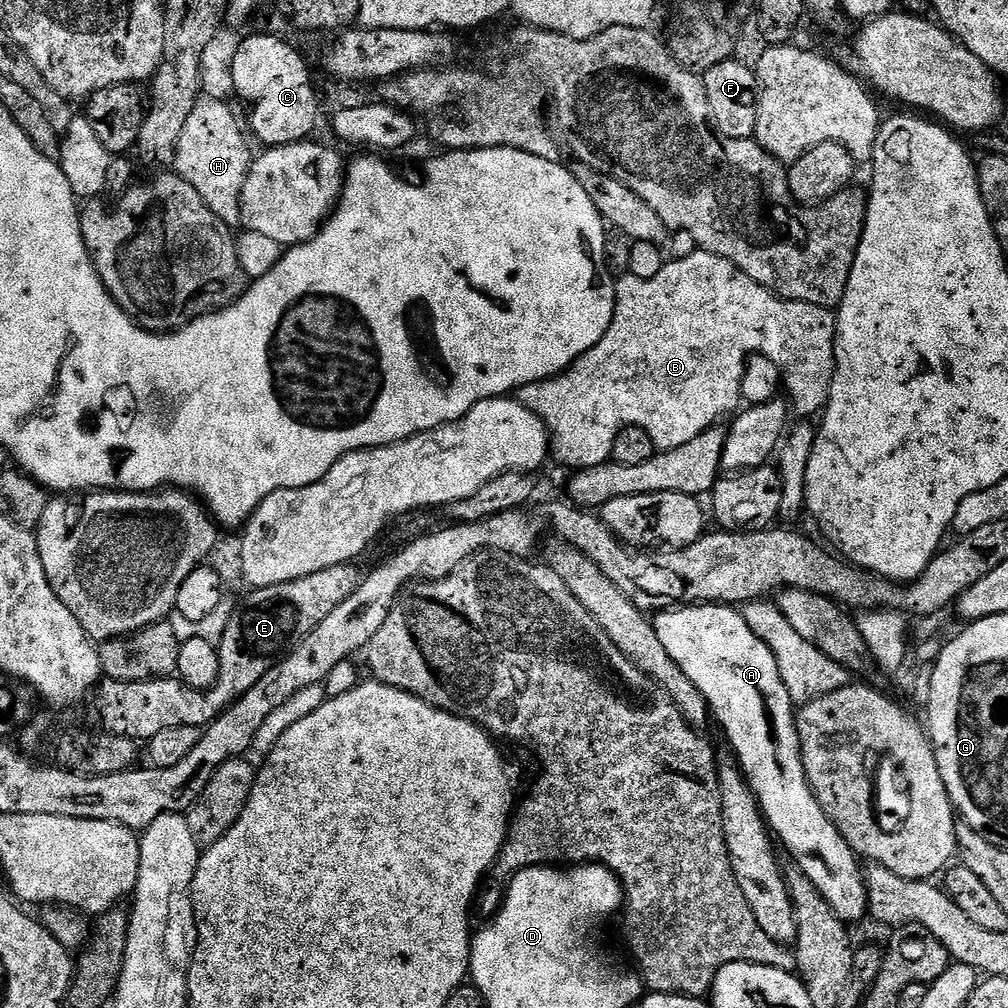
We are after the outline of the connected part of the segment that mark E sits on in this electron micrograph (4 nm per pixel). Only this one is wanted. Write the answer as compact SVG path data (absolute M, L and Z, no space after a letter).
M352 564L330 566L326 570L318 570L318 574L310 574L306 578L298 578L290 582L282 582L278 586L252 588L249 596L233 610L224 624L224 633L218 639L220 669L216 685L207 690L192 688L179 678L157 678L154 680L109 680L101 679L94 689L96 696L96 712L100 715L103 731L112 732L116 736L128 736L137 742L147 742L159 734L163 728L170 726L190 726L203 729L212 723L229 704L233 704L246 690L250 690L270 670L273 664L285 655L300 637L305 636L318 624L334 606L346 602L350 594L354 594L360 583L361 573L355 572Z

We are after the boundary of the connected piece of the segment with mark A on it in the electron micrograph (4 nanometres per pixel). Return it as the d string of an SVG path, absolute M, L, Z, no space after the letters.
M719 602L715 604L690 604L687 606L677 606L667 610L661 610L655 613L654 623L656 626L656 633L658 639L662 641L662 646L666 646L666 654L670 654L670 658L674 658L674 662L678 662L678 666L682 670L682 674L686 674L686 678L690 678L690 682L694 682L694 686L698 686L700 693L706 698L711 715L720 723L720 728L724 731L724 736L728 739L730 747L736 751L734 755L735 763L738 765L741 772L744 773L745 780L748 781L750 790L756 796L756 803L760 806L760 812L764 816L764 823L770 829L771 835L778 841L782 847L788 851L788 856L793 860L795 867L798 871L804 875L808 881L812 884L816 892L824 899L828 908L836 915L837 920L841 922L849 922L848 920L860 920L863 916L866 916L867 897L863 890L863 881L860 875L860 868L856 866L858 863L858 857L855 852L852 851L851 846L844 841L841 834L826 818L821 807L818 806L816 799L812 794L812 788L808 785L808 780L805 778L803 764L800 758L799 740L796 734L796 724L794 717L794 705L790 694L786 690L786 686L782 682L782 678L778 674L777 663L774 662L774 656L770 654L770 648L766 646L764 642L748 626L746 626L746 620L741 611L738 611L735 607L721 604Z

